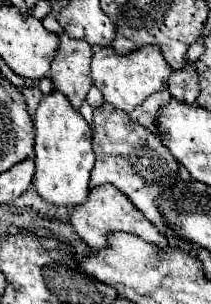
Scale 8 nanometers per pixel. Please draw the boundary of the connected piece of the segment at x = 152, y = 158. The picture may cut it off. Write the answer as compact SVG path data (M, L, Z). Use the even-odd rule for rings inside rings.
M105 103L101 109L95 109L93 117L93 127L95 127L95 167L91 171L91 181L89 187L99 187L105 183L111 183L117 187L131 203L165 235L171 239L181 239L171 227L167 225L165 217L159 213L161 209L155 205L155 199L165 193L177 179L179 179L179 163L177 159L169 153L169 149L161 143L159 137L155 137L149 129L143 125L135 123L129 119L129 115L121 109L115 109L113 105Z

